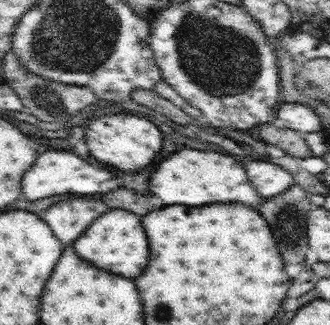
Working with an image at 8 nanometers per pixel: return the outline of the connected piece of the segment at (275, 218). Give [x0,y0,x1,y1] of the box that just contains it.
[257,180,313,265]

